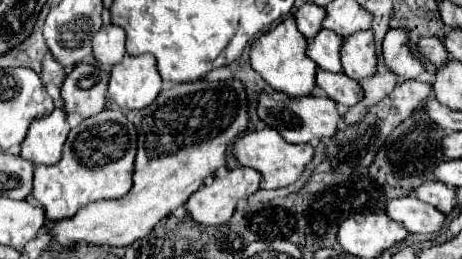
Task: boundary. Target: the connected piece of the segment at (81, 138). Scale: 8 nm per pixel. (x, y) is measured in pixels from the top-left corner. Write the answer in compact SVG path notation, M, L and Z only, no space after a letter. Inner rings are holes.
M102 111L74 127L64 143L62 159L56 165L34 169L32 197L44 207L50 221L70 219L78 209L100 199L118 199L132 187L136 155L136 129L120 111Z

